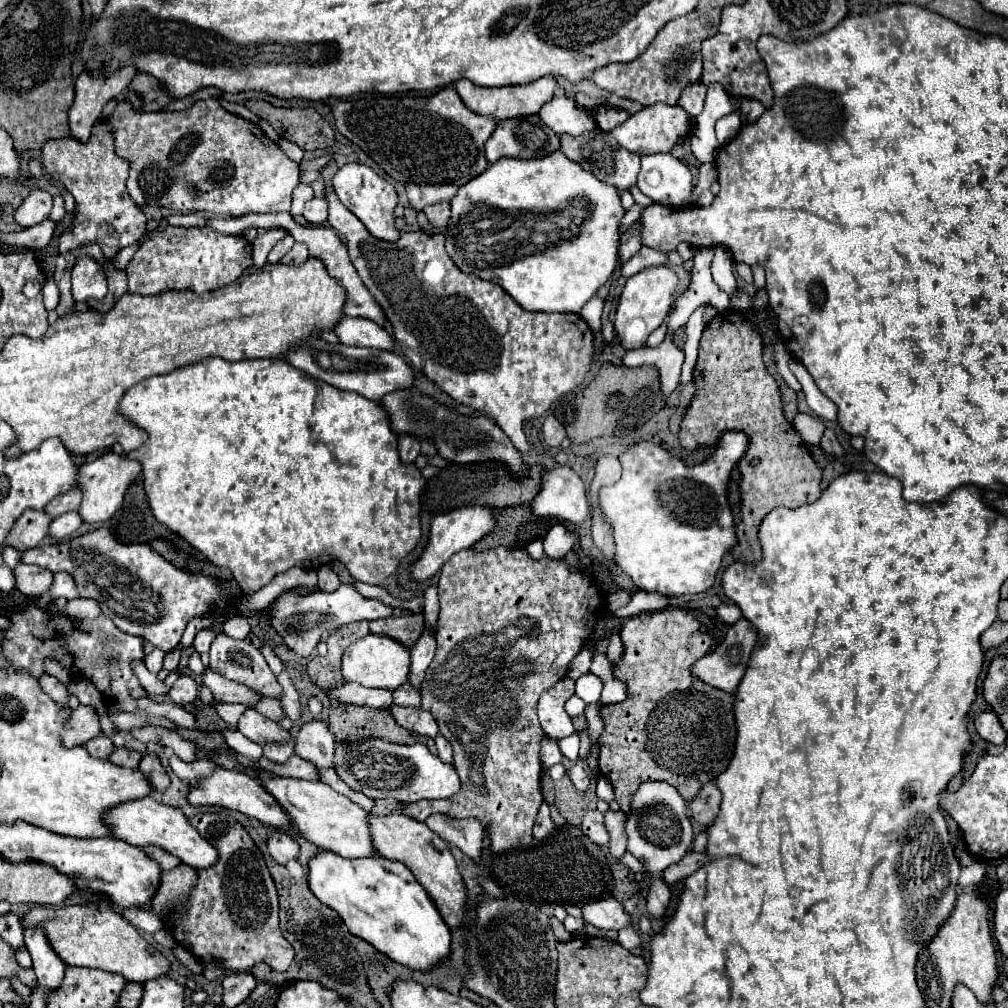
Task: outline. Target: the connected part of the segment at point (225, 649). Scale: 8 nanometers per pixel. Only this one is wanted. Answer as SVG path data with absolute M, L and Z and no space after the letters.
M219 634L213 644L211 644L211 662L209 666L219 672L221 676L229 678L229 680L235 680L239 684L245 684L249 686L255 694L259 696L269 696L269 698L281 698L283 696L283 688L279 686L275 674L271 672L271 668L267 666L265 658L261 656L261 652L251 644L251 642L245 642L245 640L233 640L229 638L227 634Z

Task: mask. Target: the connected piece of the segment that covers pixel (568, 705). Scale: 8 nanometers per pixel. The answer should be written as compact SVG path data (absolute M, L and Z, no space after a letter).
M571 696L571 698L565 702L565 712L567 712L569 716L581 716L583 710L585 710L585 702L579 700L577 696Z

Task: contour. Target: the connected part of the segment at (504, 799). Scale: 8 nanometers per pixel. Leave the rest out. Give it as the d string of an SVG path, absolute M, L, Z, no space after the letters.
M497 546L497 548L489 548L489 550L473 550L473 548L465 548L461 550L461 554L455 554L449 562L445 562L443 570L441 570L441 580L439 580L439 602L441 602L441 610L439 610L439 620L437 620L437 652L433 662L429 664L429 670L425 674L425 680L421 684L421 696L423 696L423 710L429 710L439 726L439 734L443 734L451 744L453 744L453 766L461 778L461 792L457 792L453 798L449 800L419 800L419 802L399 802L393 798L387 800L373 800L373 810L371 814L377 816L387 816L387 814L403 814L415 820L425 820L427 816L439 812L451 818L473 818L477 822L483 824L485 834L491 840L489 852L491 854L501 854L505 850L511 848L529 848L533 844L533 834L531 828L535 824L535 816L539 812L539 806L543 804L543 794L541 794L541 740L545 738L543 728L539 728L539 718L537 718L537 702L539 696L543 692L547 692L549 688L553 688L559 680L565 678L567 668L571 664L571 660L579 654L579 650L585 646L587 638L593 634L593 626L597 624L599 612L601 612L601 604L604 604L603 597L595 583L591 578L591 572L587 568L585 570L571 570L565 562L565 558L551 558L551 556L543 556L541 560L533 560L529 556L529 552L525 548L505 548L505 546Z

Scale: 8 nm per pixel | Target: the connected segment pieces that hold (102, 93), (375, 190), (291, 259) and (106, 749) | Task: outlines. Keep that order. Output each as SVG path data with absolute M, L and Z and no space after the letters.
M123 66L101 76L83 70L75 82L75 102L69 110L71 136L77 140L87 140L107 100L111 100L115 94L121 94L131 84L135 74L137 68L133 66Z
M345 164L335 174L333 188L335 188L335 194L341 200L341 204L349 212L353 212L375 238L389 240L389 242L395 242L399 238L399 230L395 228L397 192L395 192L395 188L385 178L375 174L369 166L363 166L363 164Z
M295 242L293 248L281 258L281 262L283 262L283 264L301 264L301 262L305 262L307 258L309 258L307 246L305 246L303 242Z
M99 734L97 738L93 738L89 744L85 744L87 752L93 756L93 758L107 758L111 752L113 752L113 742L107 734Z

